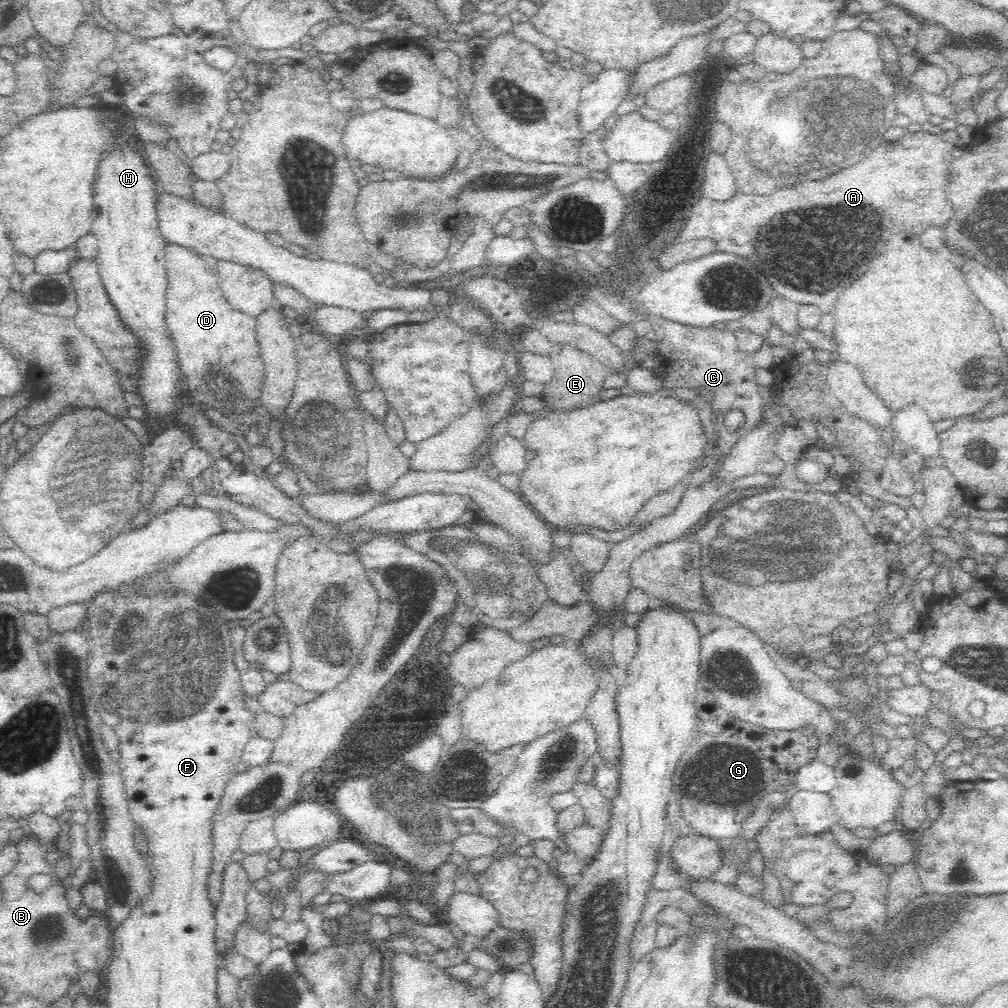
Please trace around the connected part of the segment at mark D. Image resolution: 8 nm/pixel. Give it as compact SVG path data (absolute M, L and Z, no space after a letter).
M170 243L165 249L164 259L166 267L164 334L172 339L181 380L189 393L201 402L203 409L215 408L220 413L225 412L223 416L226 417L230 414L242 416L254 412L254 408L263 406L261 394L267 379L259 343L258 320L234 310L230 303L226 302L219 287L216 271L203 258L195 256L191 250Z

